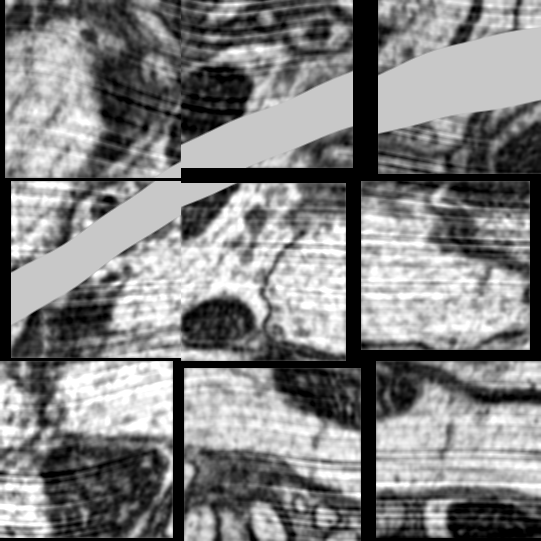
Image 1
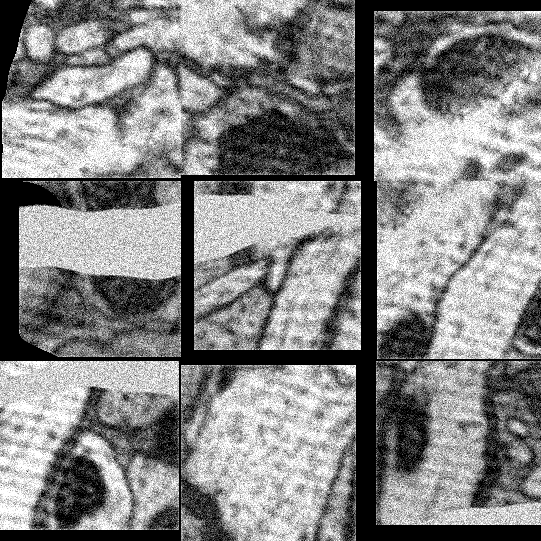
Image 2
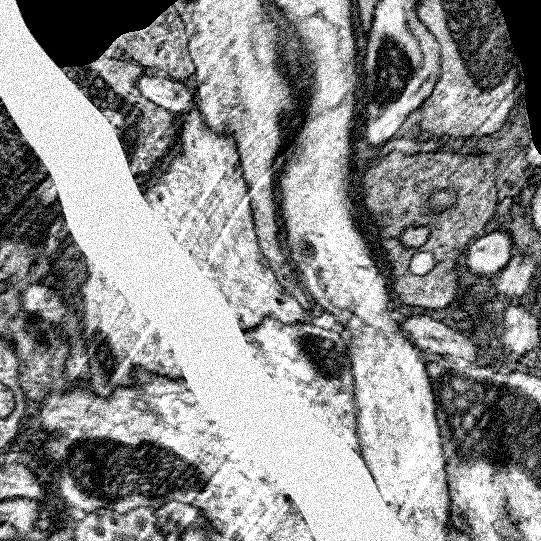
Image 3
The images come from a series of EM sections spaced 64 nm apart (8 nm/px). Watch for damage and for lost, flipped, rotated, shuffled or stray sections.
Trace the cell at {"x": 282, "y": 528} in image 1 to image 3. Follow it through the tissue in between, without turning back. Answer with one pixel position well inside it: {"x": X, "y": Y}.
{"x": 487, "y": 255}

